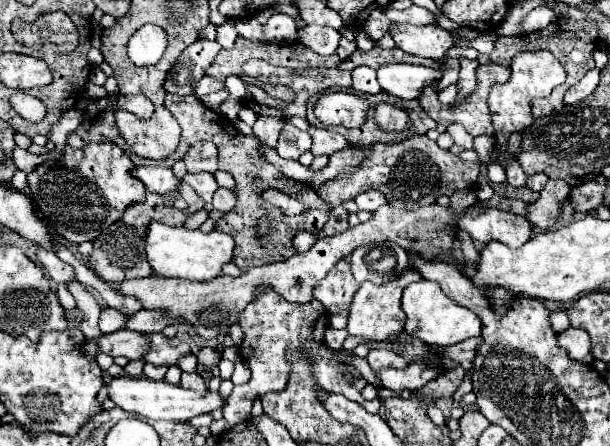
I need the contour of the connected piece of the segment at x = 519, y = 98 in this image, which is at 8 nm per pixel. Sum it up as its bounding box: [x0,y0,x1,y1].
[488,51,566,147]

